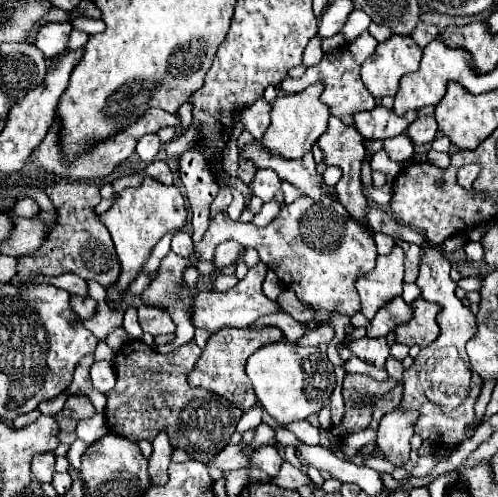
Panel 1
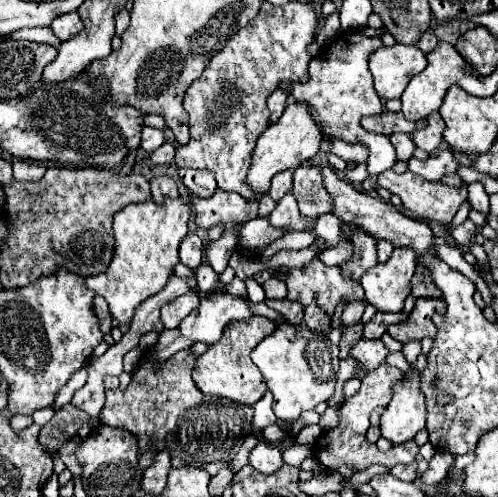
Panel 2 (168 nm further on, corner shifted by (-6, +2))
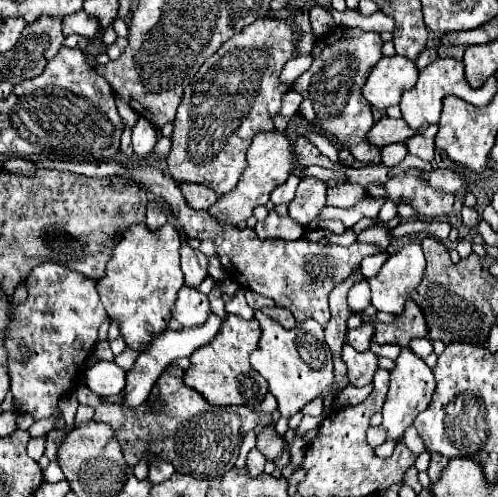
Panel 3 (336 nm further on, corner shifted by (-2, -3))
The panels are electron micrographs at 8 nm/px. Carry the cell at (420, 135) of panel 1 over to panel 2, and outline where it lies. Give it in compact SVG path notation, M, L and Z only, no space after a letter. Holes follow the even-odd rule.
M434 111L434 113L428 115L428 125L424 129L420 129L420 131L414 131L412 139L414 139L414 143L420 149L424 149L424 151L430 153L430 151L434 151L440 145L442 131L444 131L444 121L442 121L440 113Z

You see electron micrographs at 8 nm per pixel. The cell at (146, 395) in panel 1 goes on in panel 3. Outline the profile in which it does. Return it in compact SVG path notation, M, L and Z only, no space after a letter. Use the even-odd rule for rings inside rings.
M168 366L162 376L158 378L158 386L160 386L160 400L166 400L166 410L164 412L146 412L146 404L142 406L144 412L138 410L128 410L124 406L118 404L102 404L100 398L96 394L92 394L86 386L78 386L76 394L78 394L78 402L80 404L88 404L94 406L94 420L96 422L106 422L112 426L112 430L116 432L116 440L122 446L122 454L128 466L136 466L142 458L142 454L148 450L150 454L160 454L164 456L170 464L176 466L176 470L180 474L190 474L194 478L200 480L216 480L222 474L226 474L228 470L234 468L236 458L238 458L238 448L240 442L244 438L244 434L248 430L254 430L254 426L258 424L258 414L252 408L218 408L218 406L210 406L204 396L192 388L186 388L186 384L182 382L182 374L184 370L176 368L176 366Z

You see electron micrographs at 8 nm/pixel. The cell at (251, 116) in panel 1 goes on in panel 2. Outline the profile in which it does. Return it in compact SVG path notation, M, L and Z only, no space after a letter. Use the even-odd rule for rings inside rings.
M276 89L270 97L268 97L268 109L270 109L270 123L276 123L278 117L282 115L284 107L286 107L286 101L288 101L288 93L286 91L280 91Z

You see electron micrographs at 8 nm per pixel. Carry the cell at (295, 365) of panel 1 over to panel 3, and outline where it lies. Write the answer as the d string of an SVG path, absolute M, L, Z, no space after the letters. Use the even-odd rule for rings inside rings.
M256 312L254 318L262 326L262 338L258 348L250 356L250 364L254 370L258 370L266 382L270 384L270 392L278 400L278 410L284 418L292 418L296 412L300 412L310 400L330 392L332 388L332 352L328 350L328 344L324 340L324 328L314 322L312 318L304 320L292 330L284 330L278 322L272 322L262 312ZM304 332L304 360L298 350L298 338Z

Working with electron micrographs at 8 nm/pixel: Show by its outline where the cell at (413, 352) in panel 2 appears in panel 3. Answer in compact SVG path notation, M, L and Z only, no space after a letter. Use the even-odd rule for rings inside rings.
M420 338L420 340L412 340L412 342L410 342L410 350L412 350L416 356L426 358L426 356L432 354L434 346L432 346L432 342L430 342L428 338Z

